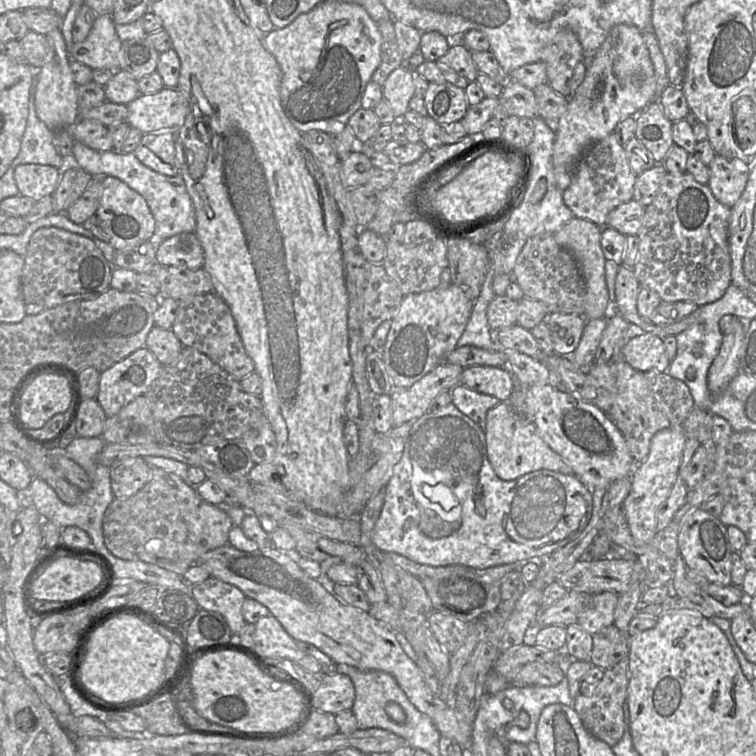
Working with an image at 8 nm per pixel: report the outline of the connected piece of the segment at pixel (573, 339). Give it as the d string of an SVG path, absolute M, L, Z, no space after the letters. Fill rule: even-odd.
M549 312L544 319L551 331L554 353L570 355L578 346L586 319L579 314Z

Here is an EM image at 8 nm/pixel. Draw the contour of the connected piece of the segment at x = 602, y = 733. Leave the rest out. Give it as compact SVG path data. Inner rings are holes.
M624 659L614 667L604 671L602 679L590 695L580 693L573 699L572 708L579 715L586 730L611 747L622 738L624 733L623 706L627 698L628 683L628 662L627 659Z

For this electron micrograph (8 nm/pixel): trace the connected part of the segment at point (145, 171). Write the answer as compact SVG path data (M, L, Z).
M74 141L72 147L73 160L77 167L87 171L93 177L115 177L145 199L155 220L155 231L148 241L158 245L176 234L195 231L196 220L193 204L180 176L170 177L153 171L142 164L133 152L123 153L117 149L98 151L78 141Z

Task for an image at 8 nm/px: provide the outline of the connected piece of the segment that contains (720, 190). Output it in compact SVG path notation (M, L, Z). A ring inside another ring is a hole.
M716 155L708 165L710 176L707 183L714 197L723 205L731 208L741 197L749 176L749 168L736 158Z

